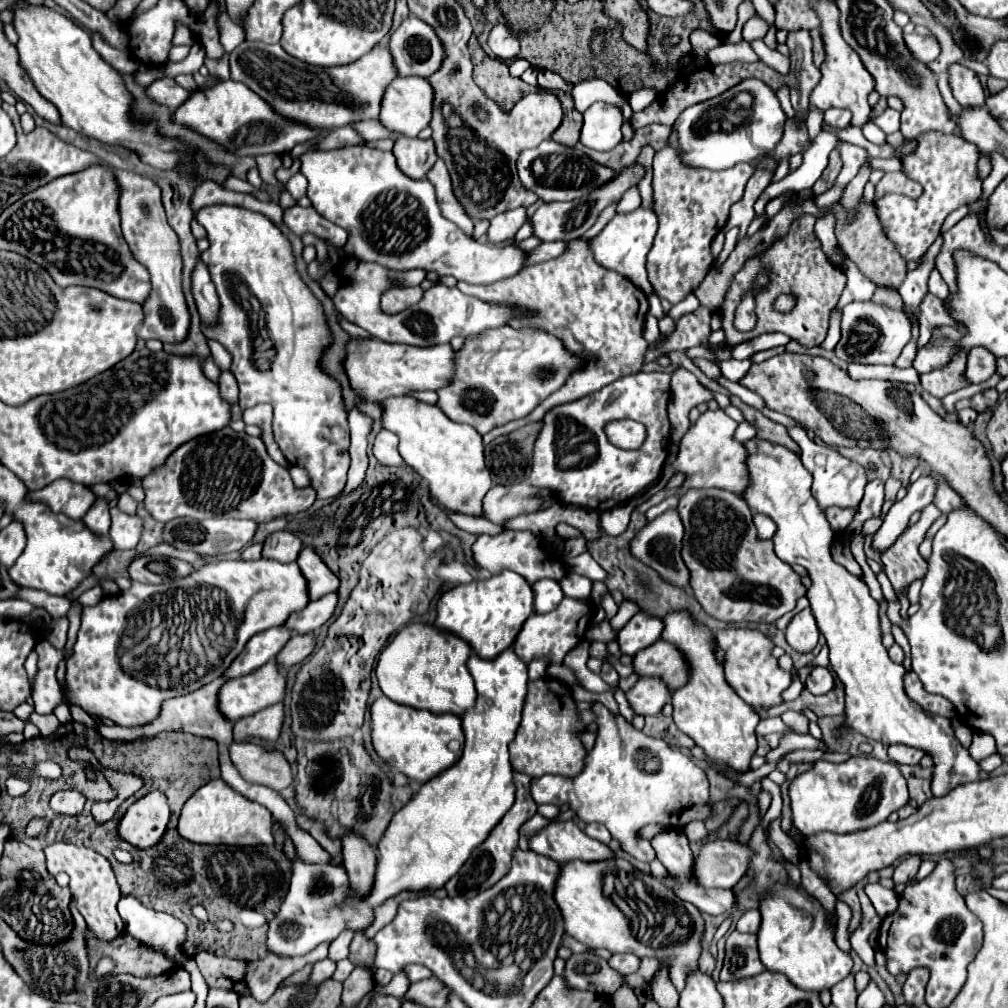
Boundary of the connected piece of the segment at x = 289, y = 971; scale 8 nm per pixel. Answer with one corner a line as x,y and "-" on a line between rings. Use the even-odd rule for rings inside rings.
322,943
304,956
288,958
288,956
268,954
266,958
250,962
250,966
246,970
246,978
248,978
248,988
250,988
252,996
258,1002
266,1002
276,992
278,984
284,978
302,970
306,964
314,964
327,958
329,946
329,943

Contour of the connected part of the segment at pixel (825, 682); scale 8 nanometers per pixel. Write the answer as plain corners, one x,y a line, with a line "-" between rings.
814,666
810,676
806,678
806,688
812,694
826,694
828,690
832,690
834,688
834,678
832,678
830,670
822,668
822,666

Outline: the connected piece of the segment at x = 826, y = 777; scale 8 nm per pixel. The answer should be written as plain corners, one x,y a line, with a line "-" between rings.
852,756
842,764
818,760
790,784
792,820
800,834
812,836
818,832
858,832
872,828
908,802
908,784
894,762
884,762
874,756

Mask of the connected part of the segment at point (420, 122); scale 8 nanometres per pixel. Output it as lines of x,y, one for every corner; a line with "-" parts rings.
410,76
394,78
380,104
380,124
398,136
416,138
430,124
432,88
428,80

